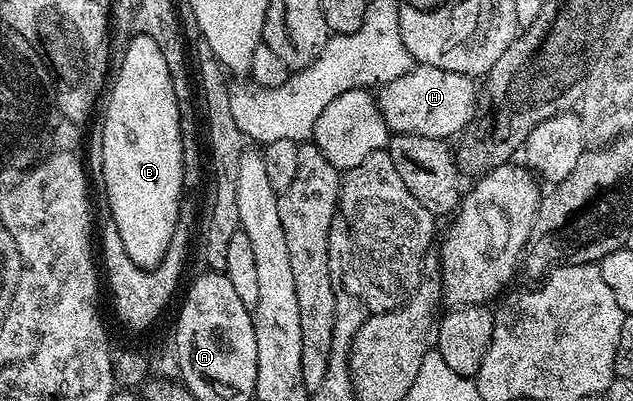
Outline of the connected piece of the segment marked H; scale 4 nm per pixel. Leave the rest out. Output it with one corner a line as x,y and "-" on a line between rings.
418,64
404,76
384,84
377,91
376,97
386,126
394,134
415,134
450,140
461,135
467,124
474,121
480,94
475,79
466,74

